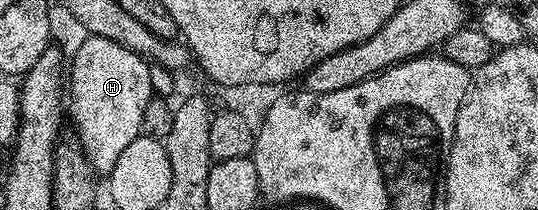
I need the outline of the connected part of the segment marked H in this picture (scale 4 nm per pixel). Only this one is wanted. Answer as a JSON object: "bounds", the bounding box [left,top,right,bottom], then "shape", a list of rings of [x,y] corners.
{"bounds":[68,36,154,176],"shape":[[[93,36],[83,39],[74,63],[68,66],[68,118],[78,129],[77,141],[95,175],[109,176],[124,148],[142,134],[144,108],[148,108],[154,90],[147,59],[116,44],[116,40]]]}

